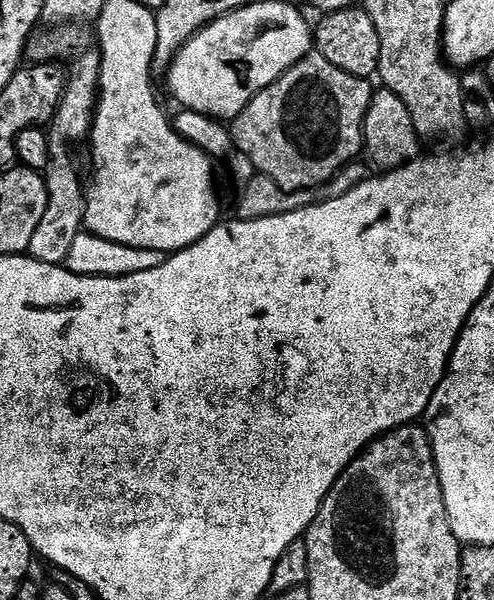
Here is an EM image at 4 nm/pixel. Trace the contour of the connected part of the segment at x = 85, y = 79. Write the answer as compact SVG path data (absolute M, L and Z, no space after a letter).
M98 48L87 49L75 62L69 65L69 76L67 86L63 92L63 98L59 104L59 110L55 113L49 125L49 136L51 138L51 163L45 170L45 180L47 182L47 210L45 215L41 215L41 223L37 223L37 231L33 231L33 243L29 243L27 253L33 259L41 263L50 265L63 265L67 260L69 251L73 248L73 239L84 228L83 206L85 204L85 185L75 178L75 165L71 162L71 149L67 144L70 141L88 140L91 131L91 122L95 115L95 106L99 100L99 73L100 58Z

